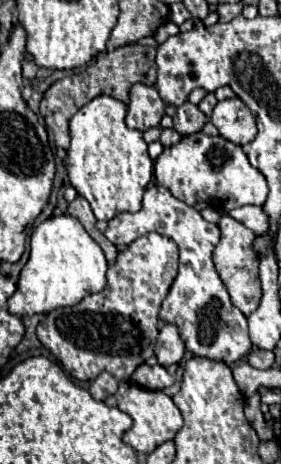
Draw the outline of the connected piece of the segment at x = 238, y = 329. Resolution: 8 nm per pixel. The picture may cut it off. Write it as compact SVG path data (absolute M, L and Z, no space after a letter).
M150 184L144 192L142 208L134 214L118 214L108 222L108 230L104 236L116 246L128 246L136 238L158 232L176 242L180 250L178 276L174 278L168 296L162 302L158 318L166 324L174 324L180 330L180 338L194 356L212 358L224 364L236 364L236 360L244 358L252 350L252 342L248 338L248 322L246 316L232 306L228 290L218 276L212 260L212 252L220 240L220 230L216 224L206 222L200 212L196 212L186 202L180 202L170 194L168 188L160 184Z

